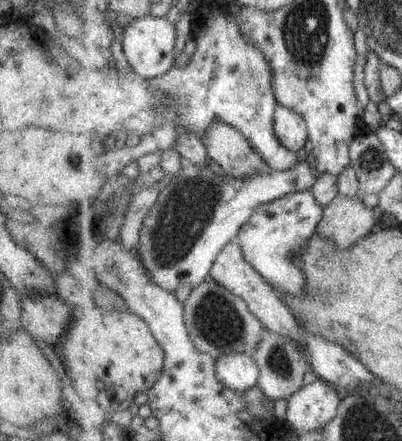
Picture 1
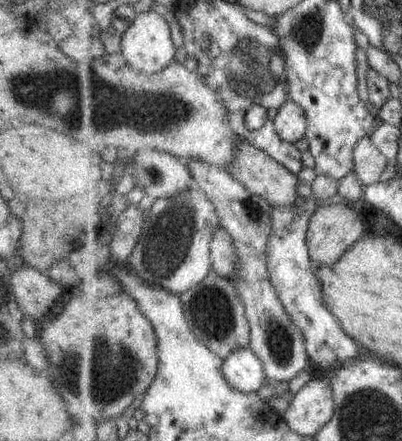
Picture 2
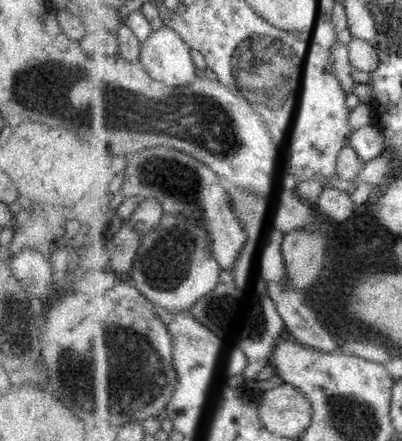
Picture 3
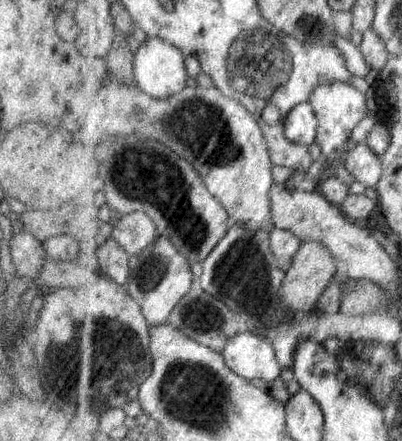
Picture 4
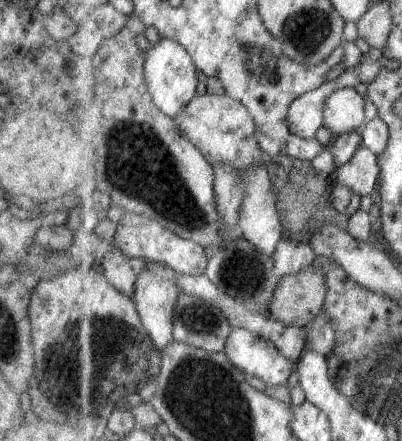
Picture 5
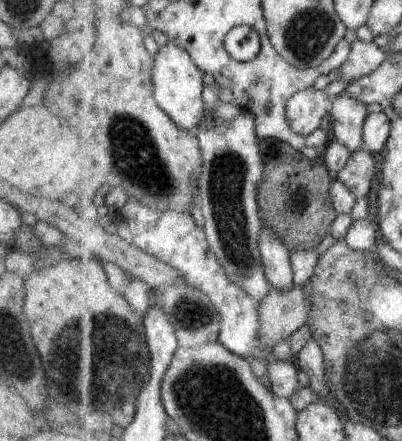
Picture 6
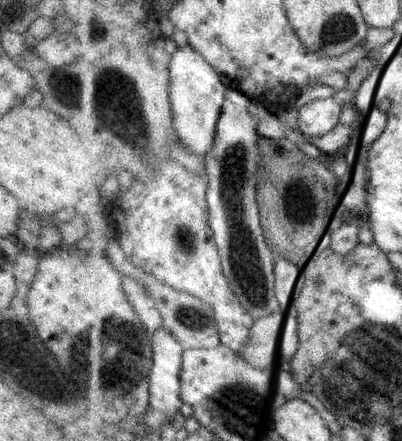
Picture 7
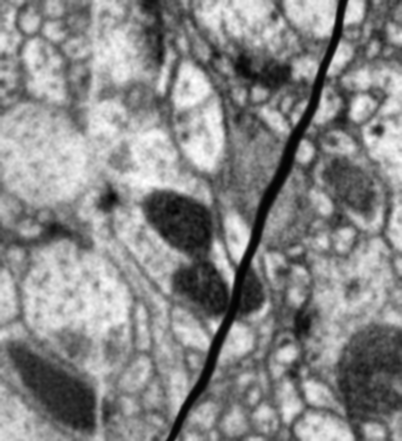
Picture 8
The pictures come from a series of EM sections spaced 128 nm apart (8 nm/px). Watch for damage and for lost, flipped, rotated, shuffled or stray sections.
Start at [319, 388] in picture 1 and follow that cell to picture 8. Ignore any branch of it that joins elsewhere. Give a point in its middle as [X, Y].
[329, 436]

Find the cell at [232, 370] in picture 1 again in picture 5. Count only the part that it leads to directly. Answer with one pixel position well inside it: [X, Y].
[257, 357]

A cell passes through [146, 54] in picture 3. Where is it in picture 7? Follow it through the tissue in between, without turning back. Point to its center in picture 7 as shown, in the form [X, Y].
[197, 93]

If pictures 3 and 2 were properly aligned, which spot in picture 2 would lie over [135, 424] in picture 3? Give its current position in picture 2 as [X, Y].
[115, 420]

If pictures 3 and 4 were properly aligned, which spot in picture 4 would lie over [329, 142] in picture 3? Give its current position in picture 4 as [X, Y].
[348, 143]

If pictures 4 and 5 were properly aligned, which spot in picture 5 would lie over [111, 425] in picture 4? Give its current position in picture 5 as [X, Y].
[117, 433]

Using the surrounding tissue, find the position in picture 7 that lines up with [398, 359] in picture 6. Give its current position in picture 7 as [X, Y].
[383, 360]

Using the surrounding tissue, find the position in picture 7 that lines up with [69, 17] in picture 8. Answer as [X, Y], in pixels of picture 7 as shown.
[56, 18]

